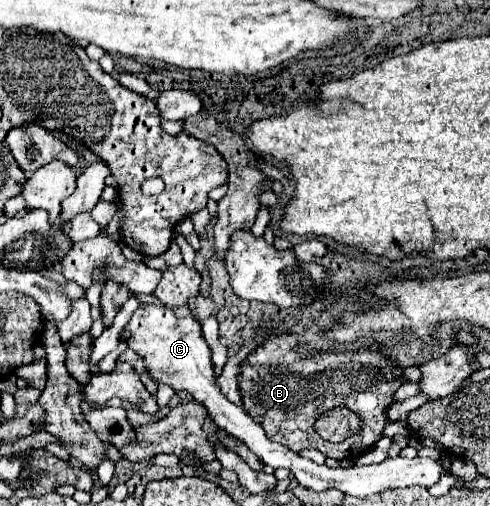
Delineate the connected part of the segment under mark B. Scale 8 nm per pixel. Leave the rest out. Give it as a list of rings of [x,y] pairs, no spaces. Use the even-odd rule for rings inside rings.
[[[292,333],[272,335],[262,347],[258,347],[254,353],[250,353],[248,359],[244,361],[244,365],[240,367],[240,391],[242,391],[242,399],[244,399],[244,409],[250,413],[250,417],[254,417],[254,421],[258,421],[264,427],[270,441],[282,443],[284,447],[288,447],[296,453],[300,453],[302,449],[318,449],[326,457],[332,457],[338,461],[346,459],[346,457],[354,459],[358,453],[364,453],[368,447],[372,447],[382,437],[384,427],[388,425],[386,413],[388,413],[390,405],[394,403],[396,389],[402,383],[404,383],[402,369],[390,367],[388,361],[384,359],[384,355],[378,351],[378,347],[356,351],[356,353],[326,351],[326,353],[316,353],[310,357],[300,357],[296,353]],[[334,407],[346,407],[346,409],[354,411],[362,421],[360,431],[342,443],[328,443],[312,429],[318,415],[322,415],[324,411],[334,409]]]

